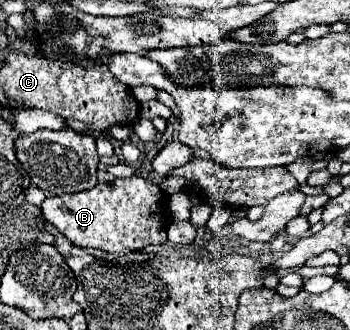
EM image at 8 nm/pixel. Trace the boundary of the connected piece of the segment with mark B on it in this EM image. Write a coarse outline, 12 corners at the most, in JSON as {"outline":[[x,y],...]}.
{"outline":[[99,170],[45,198],[75,246],[127,254],[167,240],[161,188]]}

